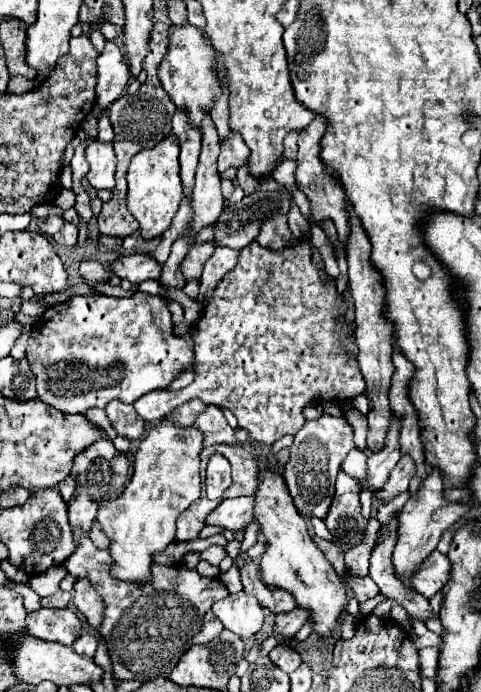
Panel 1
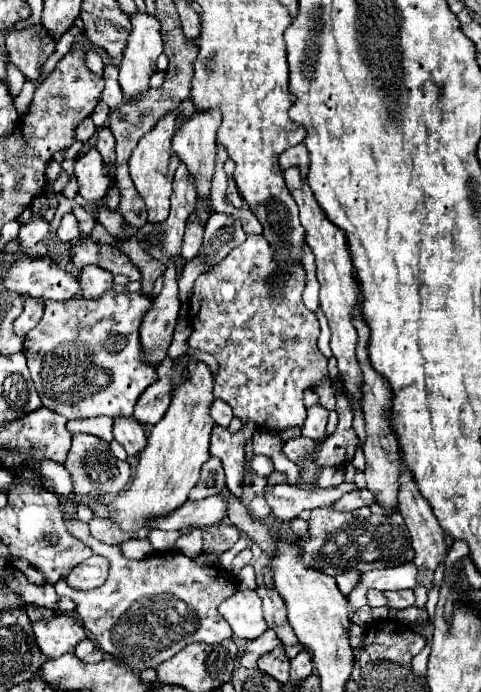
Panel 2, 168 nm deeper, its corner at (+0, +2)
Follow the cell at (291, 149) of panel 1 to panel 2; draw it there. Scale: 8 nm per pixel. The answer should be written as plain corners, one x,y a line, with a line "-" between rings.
299,143
299,145
295,145
295,147
289,147
289,149
285,149
285,151
281,153
279,165
281,165
283,169
287,169
287,167
291,167
291,165
299,165
299,167
301,167
301,175
305,177
305,175
307,175
307,169
309,169
309,151
305,149
303,143

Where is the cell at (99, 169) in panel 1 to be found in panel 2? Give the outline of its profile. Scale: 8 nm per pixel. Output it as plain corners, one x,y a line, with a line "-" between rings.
95,147
75,161
75,177
79,183
79,195
87,201
101,199
111,185
109,167

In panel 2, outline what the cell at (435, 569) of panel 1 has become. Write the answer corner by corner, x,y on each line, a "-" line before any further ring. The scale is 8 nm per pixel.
409,561
409,563
401,563
397,567
385,567
385,569
375,569
375,571
367,571
361,575
361,581
357,583
357,587
349,593
349,603
351,607
361,607
367,603
365,593
367,589
415,589
419,585
419,567

